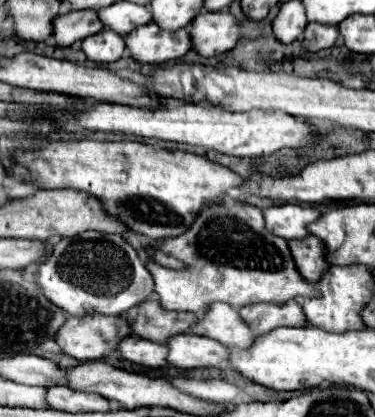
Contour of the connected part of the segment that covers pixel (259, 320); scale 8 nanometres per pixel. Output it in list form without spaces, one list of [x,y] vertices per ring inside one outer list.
[[[290,301],[288,305],[256,303],[242,307],[240,315],[256,335],[270,333],[278,327],[308,327],[308,319],[304,319],[304,311],[300,311],[300,305],[296,301]]]

